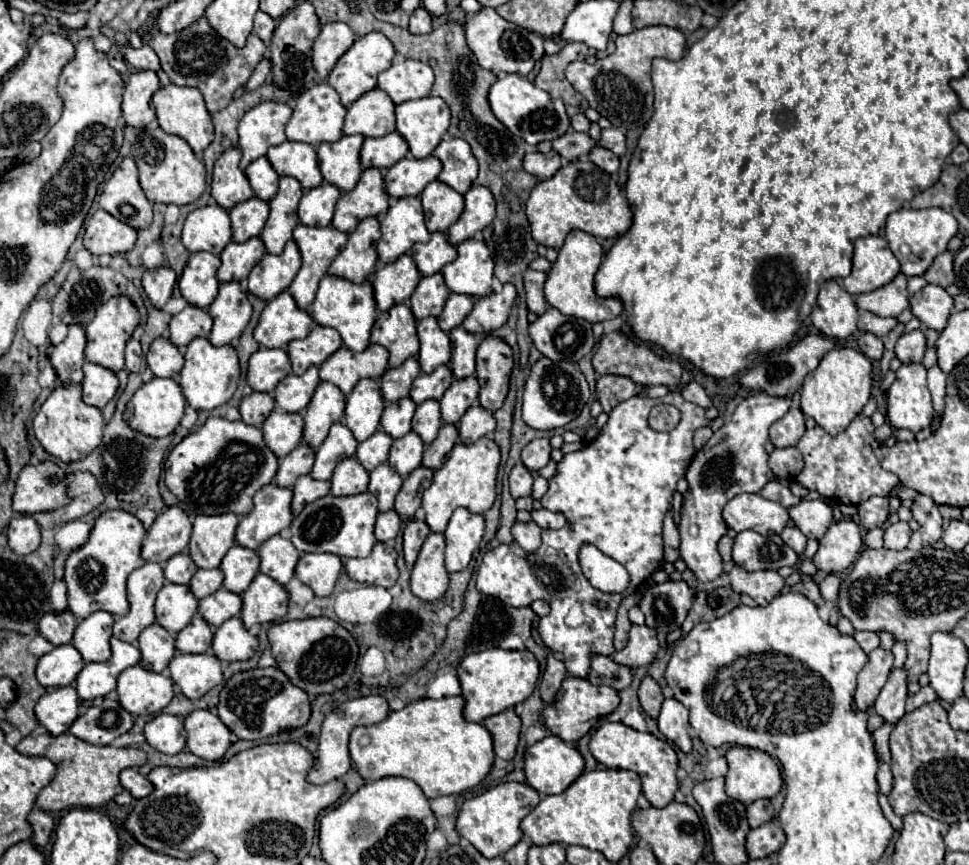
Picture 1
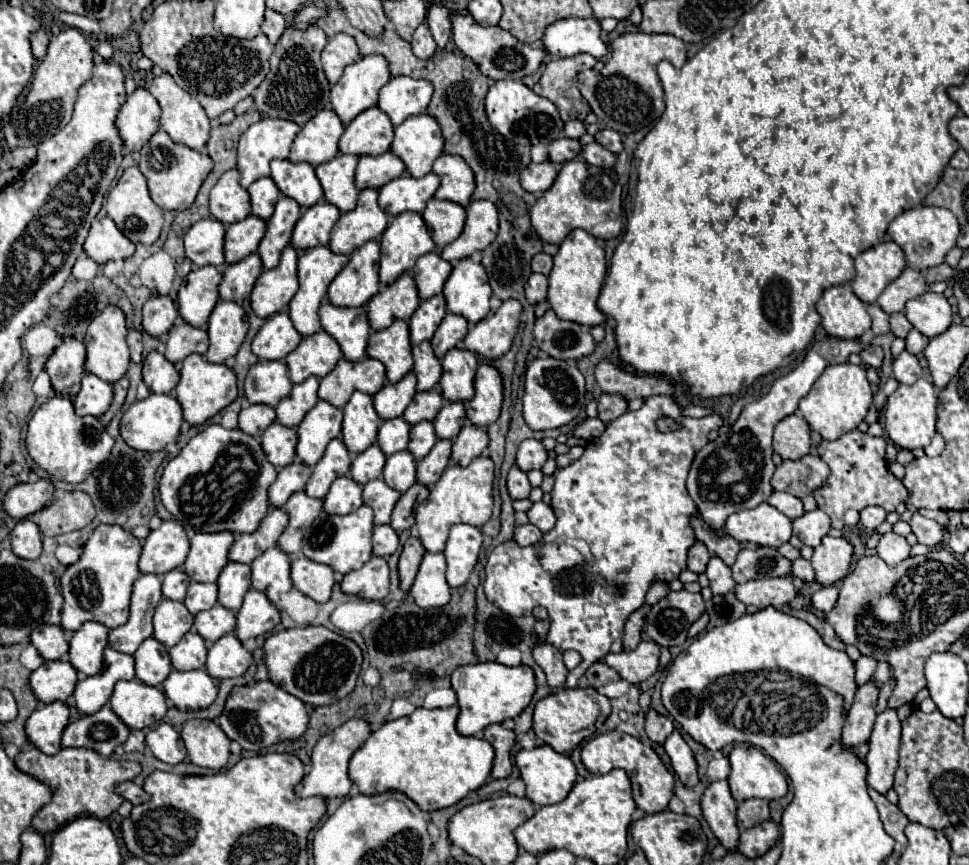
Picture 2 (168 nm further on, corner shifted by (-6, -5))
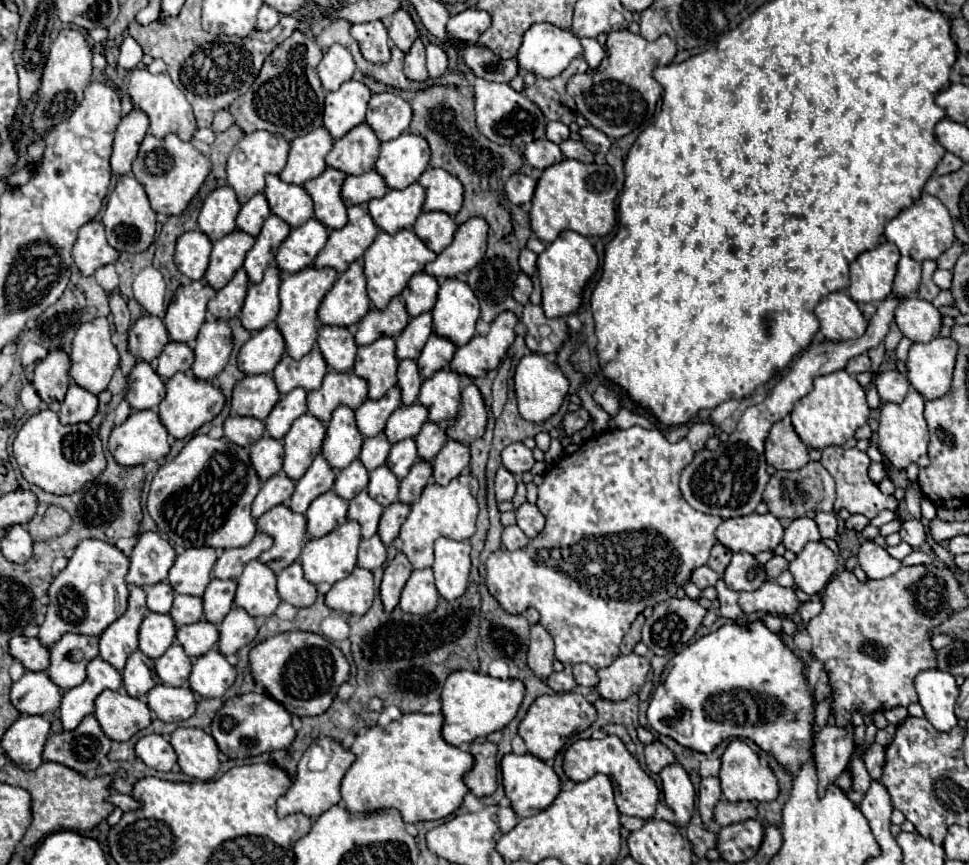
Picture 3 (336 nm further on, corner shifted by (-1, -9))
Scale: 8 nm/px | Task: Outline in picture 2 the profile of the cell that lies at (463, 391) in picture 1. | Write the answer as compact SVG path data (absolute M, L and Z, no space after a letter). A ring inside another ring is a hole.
M457 400L445 402L445 408L441 408L441 412L435 416L435 432L437 438L447 438L453 440L459 430L465 426L467 422L467 412L465 412L465 402Z

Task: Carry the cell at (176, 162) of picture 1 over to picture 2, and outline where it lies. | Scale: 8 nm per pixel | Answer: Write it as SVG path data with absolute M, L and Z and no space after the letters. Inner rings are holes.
M157 130L153 138L149 140L149 144L141 148L139 170L147 178L147 186L149 186L149 194L153 202L163 210L183 212L191 208L211 168L213 168L213 160L207 154L197 152L185 144L175 144L163 130Z

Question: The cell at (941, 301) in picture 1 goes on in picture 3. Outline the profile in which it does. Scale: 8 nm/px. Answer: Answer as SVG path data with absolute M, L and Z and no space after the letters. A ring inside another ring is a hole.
M906 298L896 308L896 324L912 342L930 342L942 328L942 316L928 300Z

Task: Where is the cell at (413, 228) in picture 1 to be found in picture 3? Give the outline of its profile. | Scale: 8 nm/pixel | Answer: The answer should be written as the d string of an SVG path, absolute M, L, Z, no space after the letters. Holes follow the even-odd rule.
M410 228L400 230L398 234L378 232L372 246L366 250L366 254L362 258L364 276L366 276L366 290L368 290L368 296L372 300L372 306L376 310L384 310L394 296L402 294L408 280L414 274L422 272L424 266L428 262L432 262L434 258L436 258L436 254L430 248L426 248L426 244Z

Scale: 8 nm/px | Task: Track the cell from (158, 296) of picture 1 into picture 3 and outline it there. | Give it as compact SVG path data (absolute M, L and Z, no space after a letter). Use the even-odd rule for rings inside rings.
M142 316L128 332L128 350L138 360L152 362L168 344L168 330L156 316Z

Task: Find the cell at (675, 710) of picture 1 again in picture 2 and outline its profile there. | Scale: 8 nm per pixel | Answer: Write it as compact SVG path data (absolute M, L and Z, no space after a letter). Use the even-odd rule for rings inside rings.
M675 728L671 732L671 736L665 740L665 750L671 758L671 766L673 770L679 774L679 778L683 780L685 786L695 786L699 782L697 778L697 762L695 756L691 752L691 748L687 746L687 742L683 740L681 732Z

